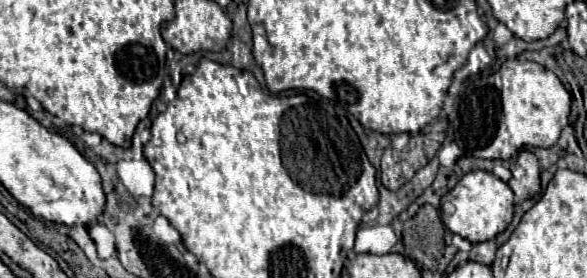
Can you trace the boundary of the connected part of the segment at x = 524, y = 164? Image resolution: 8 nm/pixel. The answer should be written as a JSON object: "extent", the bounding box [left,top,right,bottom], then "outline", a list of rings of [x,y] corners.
{"extent":[508,150,540,200],"outline":[[[522,150],[516,164],[510,170],[512,178],[508,184],[518,200],[534,198],[540,194],[540,164],[532,152]]]}

